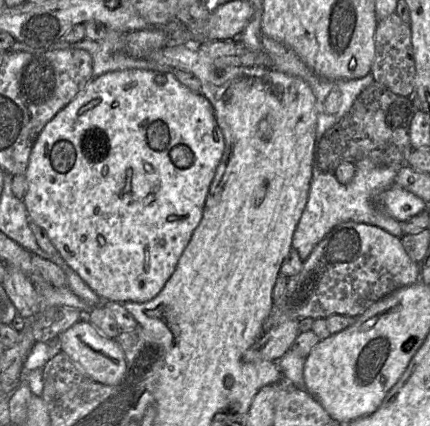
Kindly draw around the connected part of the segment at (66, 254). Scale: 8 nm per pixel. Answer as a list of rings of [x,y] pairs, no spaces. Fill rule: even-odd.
[[[145,69],[107,72],[87,86],[47,123],[35,142],[25,172],[27,192],[23,198],[30,221],[44,229],[61,255],[82,280],[103,300],[144,303],[157,296],[174,273],[178,261],[199,225],[211,182],[225,149],[223,134],[212,105],[200,92],[182,85],[172,73]]]

